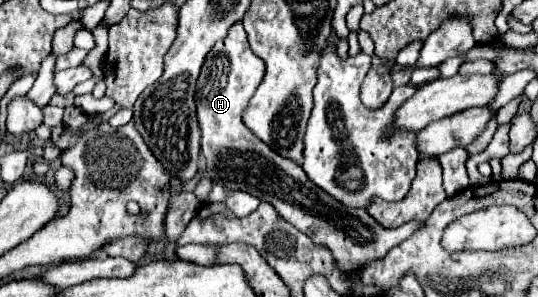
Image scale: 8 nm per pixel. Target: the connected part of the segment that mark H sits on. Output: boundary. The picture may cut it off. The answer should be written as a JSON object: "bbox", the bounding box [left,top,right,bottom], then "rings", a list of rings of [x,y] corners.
{"bbox":[195,24,421,274],"rings":[[[233,24],[229,34],[209,52],[197,80],[195,104],[203,132],[201,154],[205,156],[205,172],[213,182],[223,184],[229,190],[243,190],[273,204],[287,222],[307,234],[315,244],[329,248],[339,270],[345,274],[359,274],[371,260],[385,258],[393,246],[401,244],[415,230],[419,230],[421,222],[407,222],[399,228],[387,230],[377,224],[367,210],[349,208],[333,200],[305,176],[301,166],[279,156],[265,142],[261,142],[243,124],[241,114],[261,84],[263,74],[265,64],[249,48],[243,24]]]}

